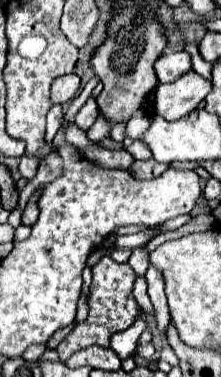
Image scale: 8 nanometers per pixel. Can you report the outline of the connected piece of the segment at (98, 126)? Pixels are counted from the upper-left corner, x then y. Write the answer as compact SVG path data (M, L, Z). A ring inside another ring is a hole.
M98 119L88 131L86 131L86 137L90 139L90 141L100 141L102 137L108 137L108 133L110 133L110 123L106 123L106 121L102 121L102 119Z

